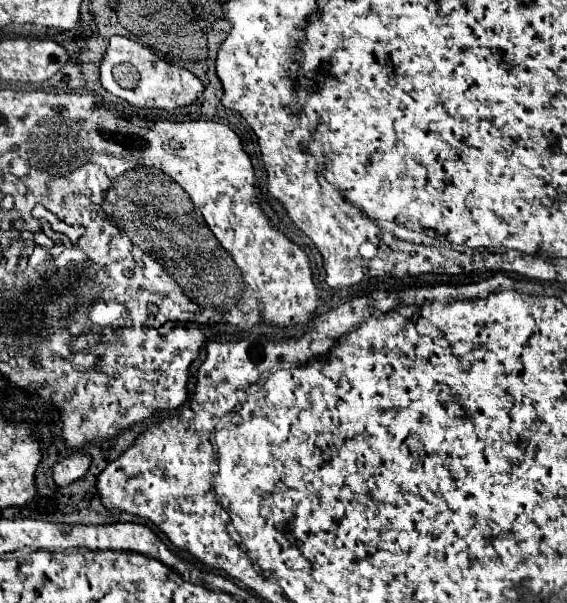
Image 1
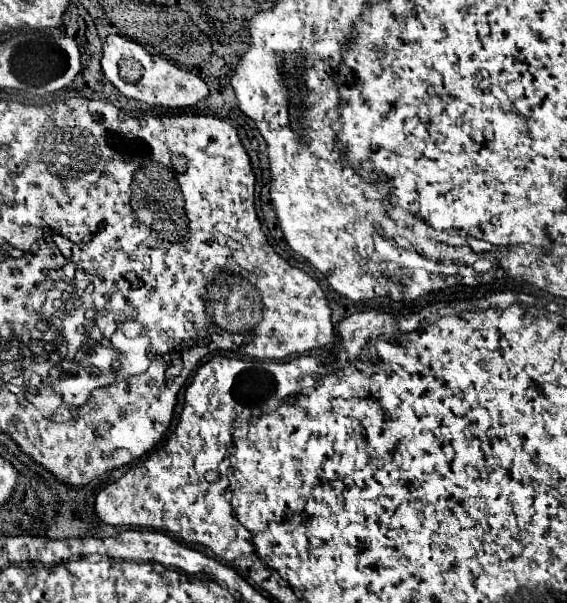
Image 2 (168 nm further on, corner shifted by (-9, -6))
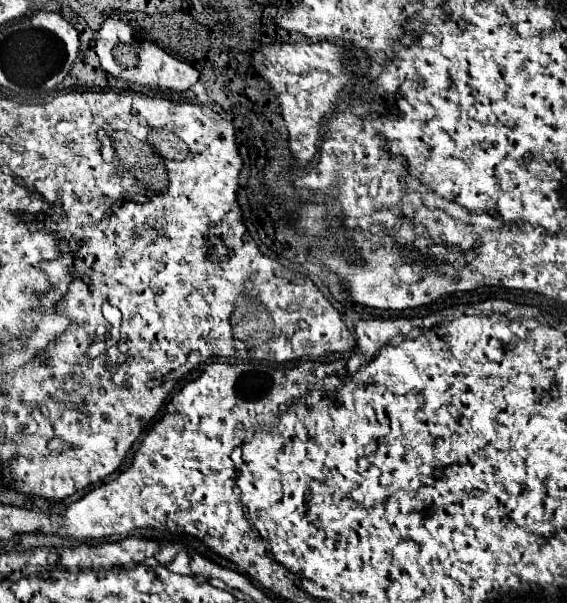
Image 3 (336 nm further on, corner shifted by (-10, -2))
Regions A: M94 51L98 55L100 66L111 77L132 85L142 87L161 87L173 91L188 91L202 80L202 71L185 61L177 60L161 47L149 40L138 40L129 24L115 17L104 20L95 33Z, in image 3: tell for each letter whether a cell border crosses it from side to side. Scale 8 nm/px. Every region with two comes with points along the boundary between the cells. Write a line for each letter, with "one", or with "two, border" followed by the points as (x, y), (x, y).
A: one

